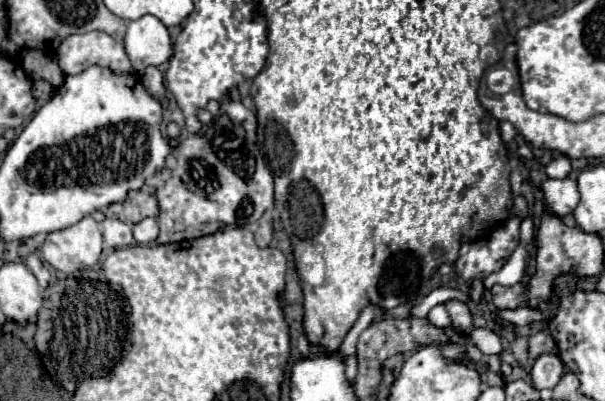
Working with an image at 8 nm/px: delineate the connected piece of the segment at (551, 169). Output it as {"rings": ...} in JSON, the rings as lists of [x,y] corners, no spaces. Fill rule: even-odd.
{"rings":[[[556,156],[556,160],[546,166],[548,178],[568,178],[570,172],[572,172],[572,166],[566,156]]]}

